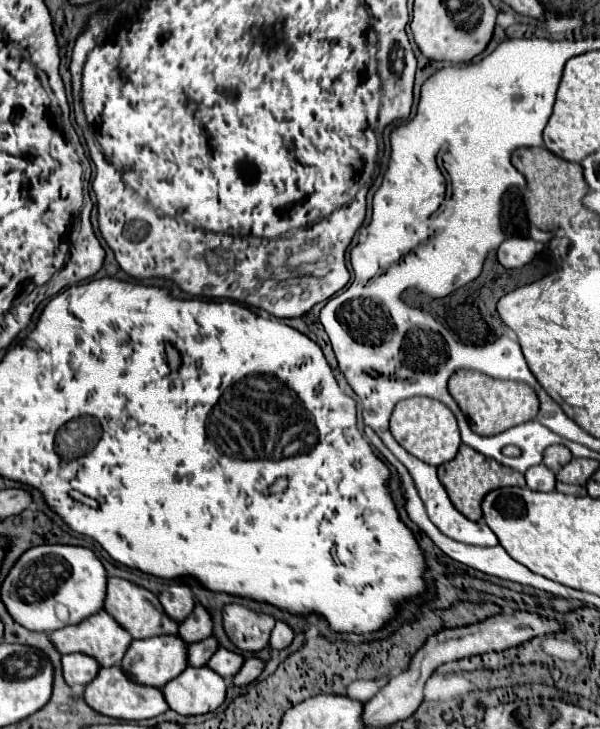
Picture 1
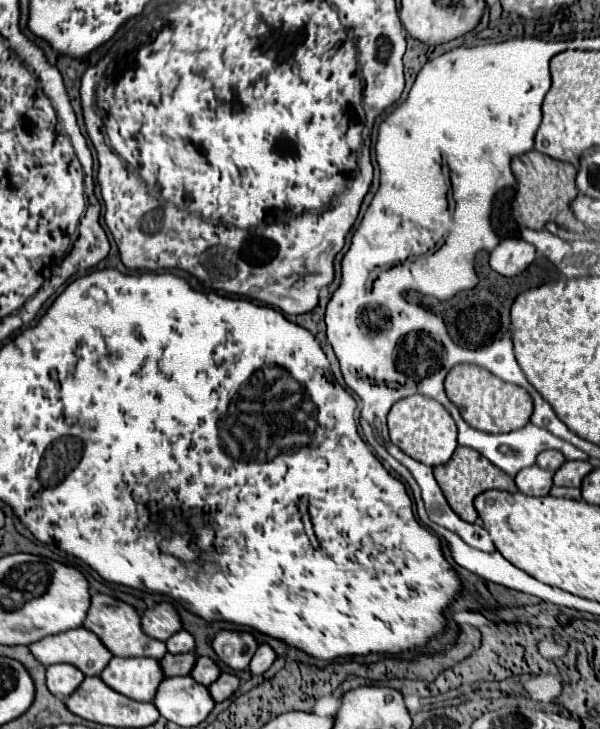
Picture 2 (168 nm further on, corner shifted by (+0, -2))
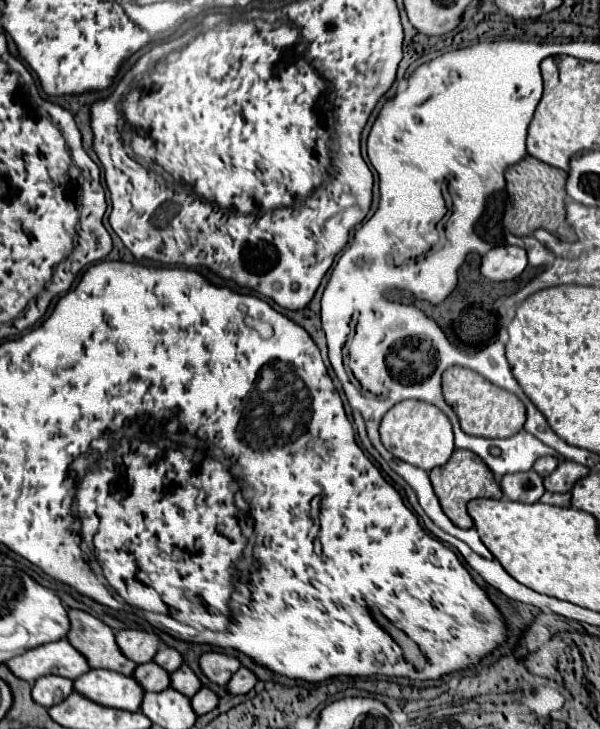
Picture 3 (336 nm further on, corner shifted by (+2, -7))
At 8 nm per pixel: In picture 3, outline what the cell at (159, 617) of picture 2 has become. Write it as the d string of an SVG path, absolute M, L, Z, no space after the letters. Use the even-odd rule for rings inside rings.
M126 629L116 634L116 642L125 658L135 664L145 664L153 660L159 646L159 636L153 632Z

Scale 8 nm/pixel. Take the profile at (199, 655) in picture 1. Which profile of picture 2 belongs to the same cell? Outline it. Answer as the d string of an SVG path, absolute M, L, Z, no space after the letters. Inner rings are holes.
M167 653L161 659L161 665L163 665L165 677L175 677L175 675L189 675L191 669L195 667L195 661L197 661L195 653L181 653L181 655Z

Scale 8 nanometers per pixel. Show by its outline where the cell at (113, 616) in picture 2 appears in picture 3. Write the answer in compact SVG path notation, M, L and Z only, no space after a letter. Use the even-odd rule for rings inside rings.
M69 610L69 624L71 628L65 638L89 660L91 668L105 668L125 676L133 674L137 664L121 654L115 634L107 624L81 610Z

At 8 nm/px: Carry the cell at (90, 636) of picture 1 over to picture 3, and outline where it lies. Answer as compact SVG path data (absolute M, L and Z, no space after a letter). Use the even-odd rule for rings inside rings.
M65 638L31 648L27 652L23 652L21 656L7 660L5 666L17 678L27 680L29 684L47 674L75 680L89 670L87 660Z

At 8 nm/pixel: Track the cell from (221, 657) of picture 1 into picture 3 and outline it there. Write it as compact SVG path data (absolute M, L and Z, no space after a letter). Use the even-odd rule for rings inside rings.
M183 664L177 672L169 674L169 678L171 678L171 688L175 688L185 696L193 696L201 688L199 678L193 674L193 670L187 664Z

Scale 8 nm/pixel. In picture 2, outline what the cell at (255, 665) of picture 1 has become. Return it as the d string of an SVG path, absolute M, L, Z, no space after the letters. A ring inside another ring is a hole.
M223 673L213 685L209 685L211 689L211 697L219 703L219 701L225 701L229 699L237 689L239 689L239 677L233 675L233 673Z

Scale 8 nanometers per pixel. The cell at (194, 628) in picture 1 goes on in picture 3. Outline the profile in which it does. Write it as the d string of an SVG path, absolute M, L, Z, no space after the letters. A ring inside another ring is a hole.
M173 648L159 650L159 652L157 652L157 656L155 656L153 660L155 660L155 664L159 664L161 668L165 668L167 672L175 672L175 670L183 664L181 654L179 654L177 650L173 650Z

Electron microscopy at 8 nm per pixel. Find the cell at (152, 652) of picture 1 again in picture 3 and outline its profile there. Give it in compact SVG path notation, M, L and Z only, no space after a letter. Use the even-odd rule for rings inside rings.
M89 670L73 680L73 690L95 704L137 712L143 700L143 688L133 676L123 676L111 670Z

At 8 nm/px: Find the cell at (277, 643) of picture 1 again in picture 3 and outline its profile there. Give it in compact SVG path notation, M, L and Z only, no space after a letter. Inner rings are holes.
M239 668L233 676L231 676L231 680L227 682L227 692L231 694L231 696L237 696L237 694L247 694L253 686L257 684L257 678L247 670L247 668Z

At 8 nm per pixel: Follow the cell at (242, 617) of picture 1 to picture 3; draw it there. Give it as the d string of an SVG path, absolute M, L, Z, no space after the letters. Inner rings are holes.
M207 652L199 660L201 672L215 684L225 686L229 678L239 670L239 660L227 654L217 654L217 652Z

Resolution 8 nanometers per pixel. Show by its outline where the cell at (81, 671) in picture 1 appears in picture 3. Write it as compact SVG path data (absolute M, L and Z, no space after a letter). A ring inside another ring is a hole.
M43 676L33 684L31 696L37 704L51 708L65 700L73 692L73 682L65 680L61 676Z

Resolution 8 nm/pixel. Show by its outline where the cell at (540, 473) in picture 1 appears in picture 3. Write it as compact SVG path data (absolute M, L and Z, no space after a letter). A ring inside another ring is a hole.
M529 470L529 472L517 472L517 474L505 474L499 482L503 494L509 498L509 500L517 500L517 502L527 502L527 504L533 504L537 502L545 488L543 488L543 478L535 472L535 470Z

